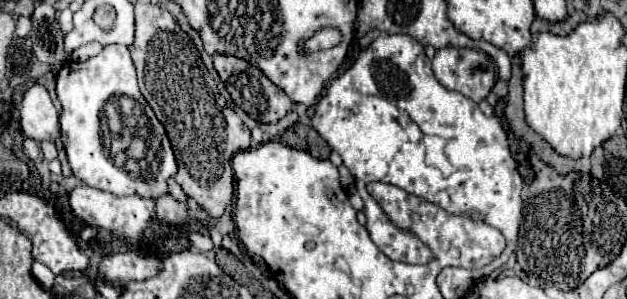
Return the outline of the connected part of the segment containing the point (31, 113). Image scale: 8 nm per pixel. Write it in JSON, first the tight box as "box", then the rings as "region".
{"box":[21,85,59,141],"region":[[[43,85],[27,89],[21,105],[21,127],[25,137],[35,141],[53,141],[59,137],[57,109]]]}

